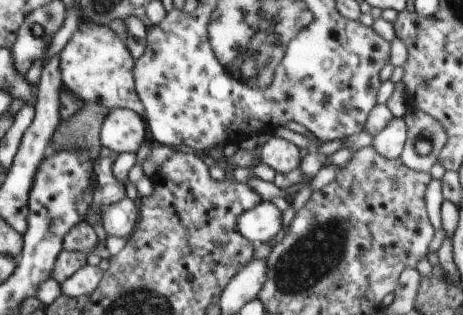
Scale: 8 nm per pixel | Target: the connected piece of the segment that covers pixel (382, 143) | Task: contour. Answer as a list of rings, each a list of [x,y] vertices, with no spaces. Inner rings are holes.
[[[393,117],[390,124],[380,131],[380,134],[373,136],[371,145],[384,156],[394,159],[401,156],[404,144],[407,139],[407,126],[403,117]]]

